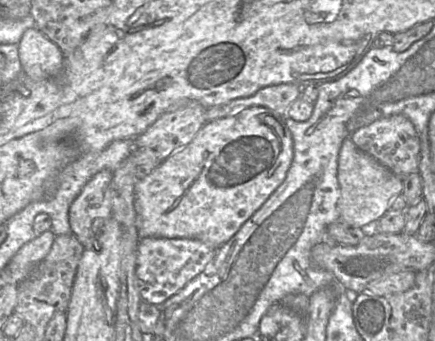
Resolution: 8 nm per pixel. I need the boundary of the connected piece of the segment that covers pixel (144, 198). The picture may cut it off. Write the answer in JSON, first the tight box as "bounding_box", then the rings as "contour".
{"bounding_box":[137,106,294,249],"contour":[[[262,106],[207,121],[194,139],[137,182],[142,237],[197,239],[214,249],[228,242],[284,182],[294,156],[285,118]]]}

